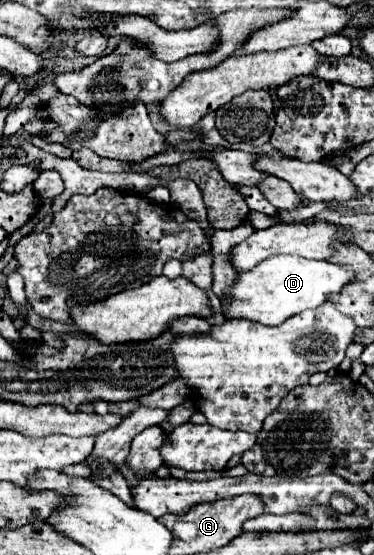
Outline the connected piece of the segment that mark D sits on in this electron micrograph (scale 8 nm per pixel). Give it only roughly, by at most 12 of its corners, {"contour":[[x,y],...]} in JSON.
{"contour":[[270,256],[236,276],[222,314],[278,326],[354,272]]}

